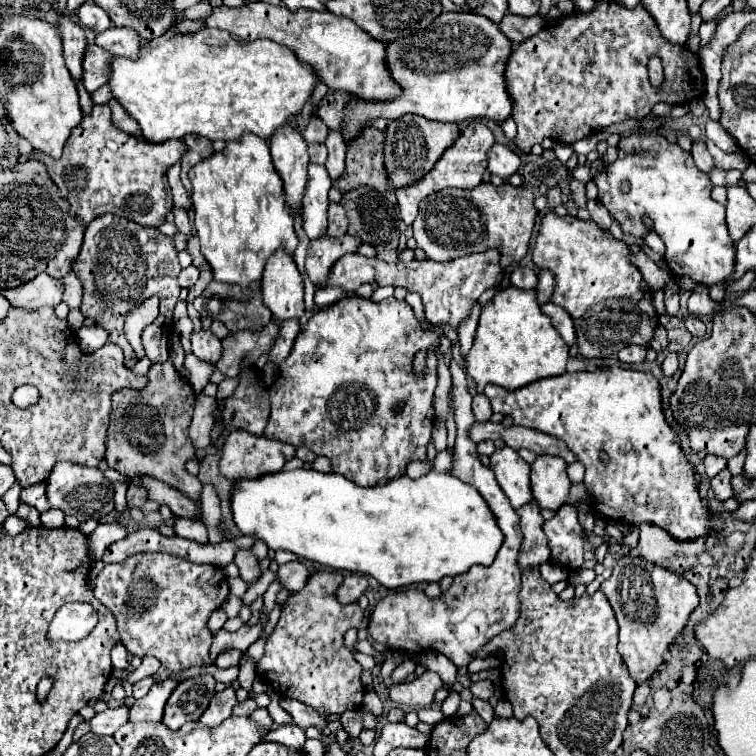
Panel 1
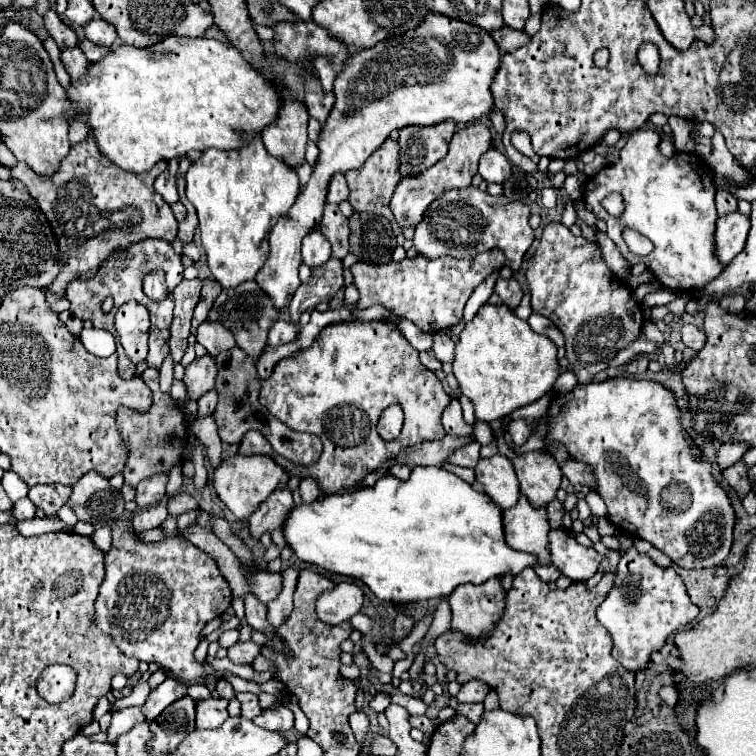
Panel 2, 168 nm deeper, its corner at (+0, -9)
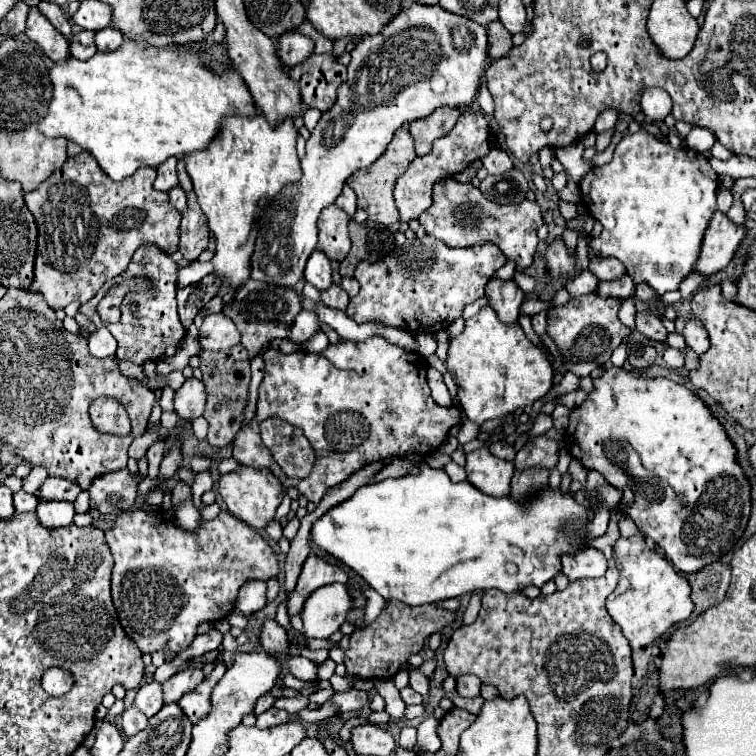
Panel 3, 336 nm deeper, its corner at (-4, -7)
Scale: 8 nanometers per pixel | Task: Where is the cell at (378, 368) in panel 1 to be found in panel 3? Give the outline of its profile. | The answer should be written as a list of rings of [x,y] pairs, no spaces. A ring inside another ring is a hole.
[[[341,339],[323,353],[297,351],[283,355],[281,351],[267,349],[263,359],[265,377],[259,385],[257,415],[237,433],[233,441],[233,459],[245,465],[271,469],[285,487],[297,487],[301,495],[315,505],[331,487],[343,483],[351,473],[373,461],[411,451],[423,455],[435,451],[447,439],[449,429],[461,421],[457,407],[441,407],[433,401],[427,385],[425,357],[383,339],[367,339],[365,343]],[[269,415],[277,415],[303,429],[311,441],[317,463],[307,479],[289,479],[267,451],[261,440],[259,423]]]

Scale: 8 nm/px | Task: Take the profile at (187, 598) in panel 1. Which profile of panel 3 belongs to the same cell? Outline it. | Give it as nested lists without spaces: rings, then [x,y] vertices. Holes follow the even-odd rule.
[[[141,509],[125,511],[117,517],[115,527],[105,531],[107,545],[111,547],[115,565],[111,579],[113,605],[117,609],[119,623],[127,637],[135,641],[141,653],[155,651],[185,651],[197,637],[197,627],[211,617],[227,617],[235,607],[237,591],[247,579],[275,577],[279,573],[279,563],[267,541],[249,525],[243,525],[231,513],[221,511],[213,521],[203,521],[199,533],[183,533],[175,525],[175,519],[163,511],[163,515],[147,515]]]

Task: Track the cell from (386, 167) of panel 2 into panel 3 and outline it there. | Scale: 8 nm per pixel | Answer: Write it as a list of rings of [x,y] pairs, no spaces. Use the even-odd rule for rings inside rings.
[[[399,129],[399,131],[395,131],[395,137],[393,137],[391,145],[383,153],[383,157],[379,157],[379,161],[375,161],[367,169],[357,169],[357,173],[353,173],[347,179],[347,185],[357,193],[357,207],[363,209],[363,211],[367,211],[367,215],[369,215],[371,221],[381,223],[381,225],[393,225],[393,223],[399,221],[399,211],[397,211],[395,201],[393,201],[393,187],[395,187],[397,177],[407,171],[409,163],[415,157],[417,155],[415,155],[409,131]]]

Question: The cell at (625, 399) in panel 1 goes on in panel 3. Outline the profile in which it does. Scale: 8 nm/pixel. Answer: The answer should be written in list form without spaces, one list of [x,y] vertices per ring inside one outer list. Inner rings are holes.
[[[611,367],[597,377],[597,387],[587,395],[581,407],[571,411],[571,421],[575,421],[575,425],[569,437],[581,451],[577,459],[587,469],[599,471],[609,485],[621,491],[625,487],[633,491],[635,501],[631,507],[625,507],[623,513],[635,521],[643,535],[651,537],[665,551],[665,557],[675,569],[695,573],[719,561],[737,545],[751,513],[751,487],[735,461],[735,447],[723,427],[689,389],[668,378],[635,377],[633,373]]]

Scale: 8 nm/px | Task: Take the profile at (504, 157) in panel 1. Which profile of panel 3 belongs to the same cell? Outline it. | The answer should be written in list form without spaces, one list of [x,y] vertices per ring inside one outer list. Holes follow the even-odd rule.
[[[491,149],[487,157],[483,157],[483,167],[489,171],[489,175],[501,175],[513,169],[513,159],[503,149]]]

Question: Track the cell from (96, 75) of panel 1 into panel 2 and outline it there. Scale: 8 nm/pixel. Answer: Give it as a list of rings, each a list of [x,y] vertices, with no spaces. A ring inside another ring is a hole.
[[[77,47],[63,49],[61,51],[61,61],[63,61],[63,65],[65,65],[71,81],[79,79],[87,71],[87,67],[89,67],[89,61],[83,57],[81,49],[77,49]]]

